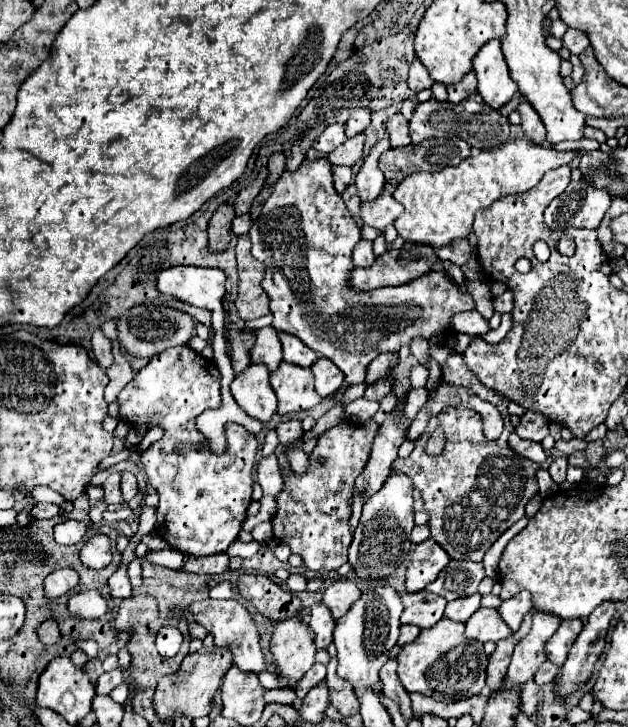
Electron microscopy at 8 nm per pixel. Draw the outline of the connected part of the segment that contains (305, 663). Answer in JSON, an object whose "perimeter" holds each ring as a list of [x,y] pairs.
{"perimeter":[[[287,619],[275,625],[271,639],[271,653],[275,657],[275,673],[279,673],[279,687],[295,687],[295,683],[313,667],[315,645],[311,627],[301,619]]]}

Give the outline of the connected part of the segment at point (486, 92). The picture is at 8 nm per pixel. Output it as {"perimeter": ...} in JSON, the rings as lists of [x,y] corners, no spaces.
{"perimeter":[[[491,39],[487,45],[483,45],[483,49],[475,55],[473,69],[479,81],[477,91],[489,107],[499,109],[517,93],[517,85],[507,69],[499,39]]]}

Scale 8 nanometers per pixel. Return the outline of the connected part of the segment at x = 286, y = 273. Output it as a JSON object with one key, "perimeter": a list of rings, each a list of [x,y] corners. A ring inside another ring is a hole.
{"perimeter":[[[325,157],[315,161],[303,161],[303,165],[293,173],[285,171],[275,183],[273,195],[265,201],[261,215],[253,221],[249,229],[249,239],[253,243],[251,253],[267,269],[263,289],[271,299],[271,313],[275,315],[271,325],[277,331],[299,337],[309,349],[315,349],[319,355],[331,359],[345,373],[345,385],[365,381],[367,365],[383,351],[399,353],[399,347],[411,345],[417,337],[429,341],[447,335],[449,329],[453,329],[451,317],[471,309],[469,293],[461,291],[461,287],[453,283],[447,273],[441,271],[425,273],[423,277],[417,277],[415,281],[399,287],[351,291],[347,285],[347,277],[351,271],[355,237],[361,237],[361,227],[355,223],[343,199],[335,193],[331,163]]]}

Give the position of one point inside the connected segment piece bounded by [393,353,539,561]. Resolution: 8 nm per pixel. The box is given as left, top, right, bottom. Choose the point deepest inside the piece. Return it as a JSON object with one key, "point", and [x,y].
{"point":[476,489]}

